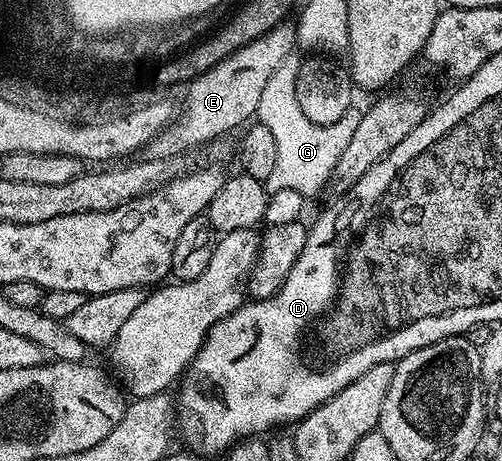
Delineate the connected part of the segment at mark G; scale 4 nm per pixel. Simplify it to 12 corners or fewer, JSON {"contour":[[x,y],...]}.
{"contour":[[290,54],[260,95],[276,139],[270,194],[327,189],[361,113],[315,124],[300,112]]}

